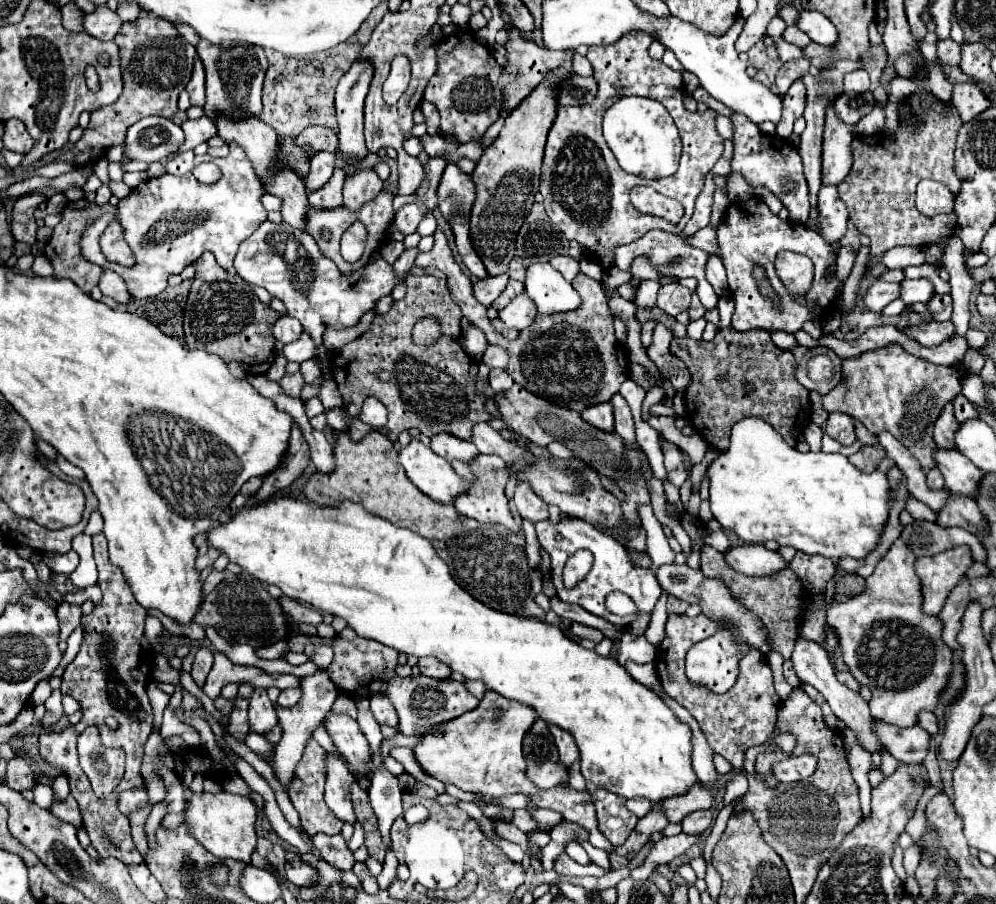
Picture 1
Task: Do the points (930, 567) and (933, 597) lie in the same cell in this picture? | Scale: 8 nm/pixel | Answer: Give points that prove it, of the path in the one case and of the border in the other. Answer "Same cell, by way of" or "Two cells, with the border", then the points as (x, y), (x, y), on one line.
Same cell, by way of (931, 594)

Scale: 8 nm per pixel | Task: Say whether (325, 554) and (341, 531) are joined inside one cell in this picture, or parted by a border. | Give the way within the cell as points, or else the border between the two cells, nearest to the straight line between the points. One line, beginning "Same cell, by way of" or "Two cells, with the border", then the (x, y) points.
Same cell, by way of (335, 546)

